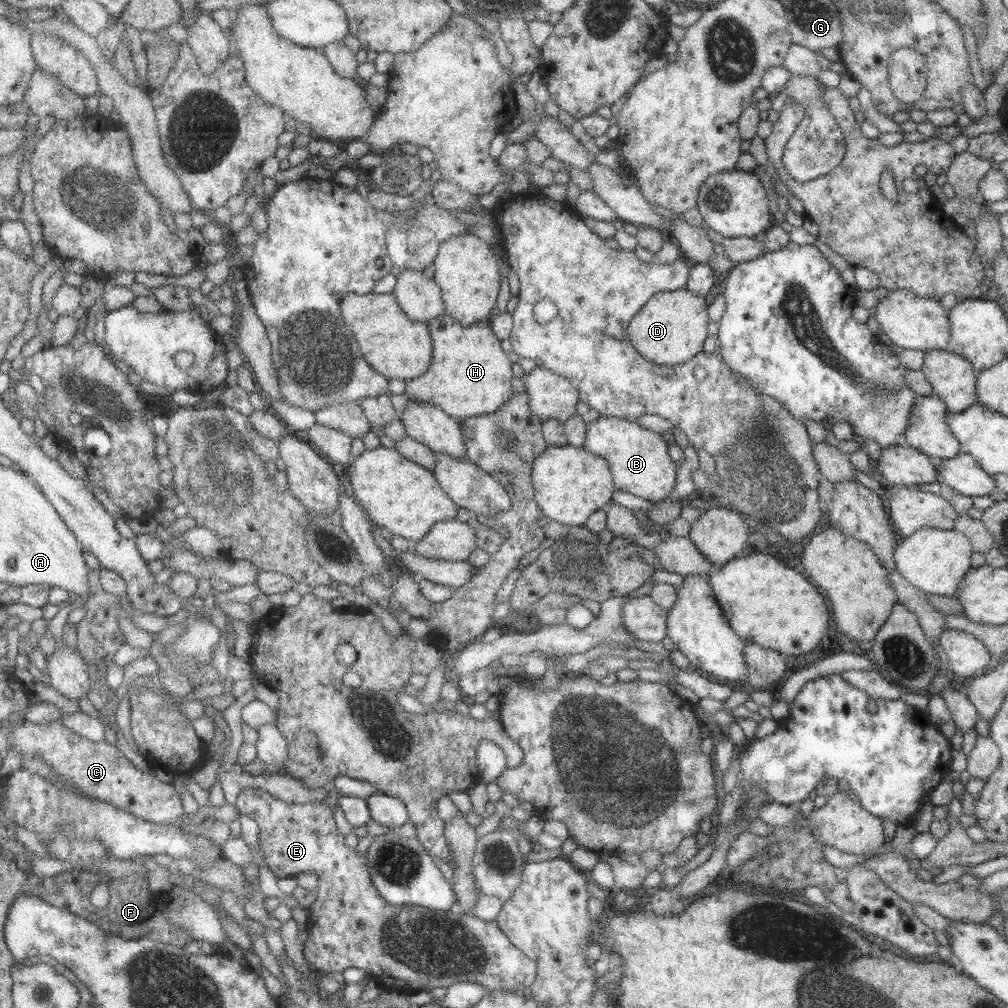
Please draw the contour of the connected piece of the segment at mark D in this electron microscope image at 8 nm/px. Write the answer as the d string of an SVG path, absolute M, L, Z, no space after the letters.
M686 288L653 294L629 324L629 340L646 360L658 365L686 364L703 352L708 337L708 307L703 296Z

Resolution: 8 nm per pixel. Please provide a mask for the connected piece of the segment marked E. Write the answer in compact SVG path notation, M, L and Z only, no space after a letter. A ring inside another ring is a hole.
M252 787L242 791L236 808L259 824L266 863L278 878L294 878L302 872L316 872L319 875L318 899L310 909L310 936L305 952L308 961L320 971L340 976L344 971L357 967L370 972L380 986L398 986L400 978L408 980L408 974L412 974L410 968L413 968L416 990L434 990L442 986L448 989L459 982L476 982L487 986L492 992L516 990L522 993L526 989L532 990L538 980L538 962L518 948L498 921L484 920L460 908L436 911L419 904L394 906L386 901L374 883L369 852L361 854L346 846L346 836L338 830L334 810L327 801L289 803L267 789Z

